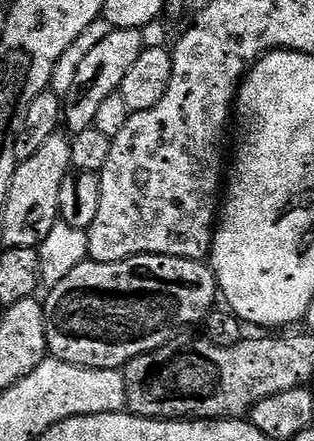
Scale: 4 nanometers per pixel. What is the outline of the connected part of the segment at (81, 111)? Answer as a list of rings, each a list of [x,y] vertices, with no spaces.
[[[115,28],[103,38],[103,42],[99,42],[99,46],[95,46],[95,50],[91,50],[91,54],[87,54],[87,58],[83,58],[75,73],[75,82],[63,98],[63,124],[66,129],[70,128],[70,133],[93,127],[95,114],[99,114],[99,106],[103,106],[103,98],[120,89],[127,70],[145,49],[140,28]]]

